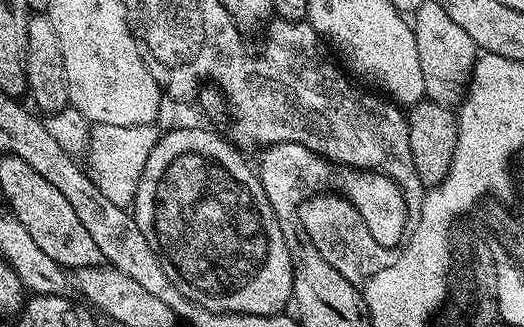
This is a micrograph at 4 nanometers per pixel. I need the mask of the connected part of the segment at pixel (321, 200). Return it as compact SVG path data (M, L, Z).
M337 193L327 194L314 194L302 203L299 208L301 222L308 238L341 277L356 285L364 284L371 276L391 267L398 252L381 245L371 236L363 217L346 197Z

